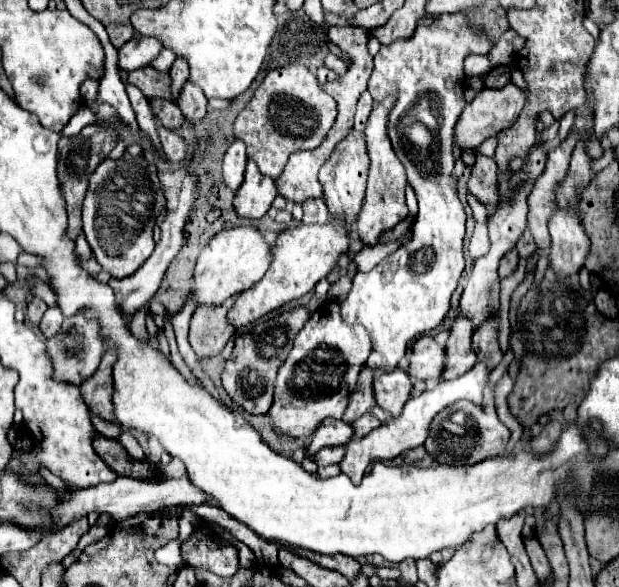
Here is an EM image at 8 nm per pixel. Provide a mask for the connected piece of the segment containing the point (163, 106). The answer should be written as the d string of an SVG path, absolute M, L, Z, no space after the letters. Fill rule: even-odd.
M149 99L149 105L151 105L155 117L159 119L159 123L165 125L167 129L177 129L183 123L183 113L173 101Z

